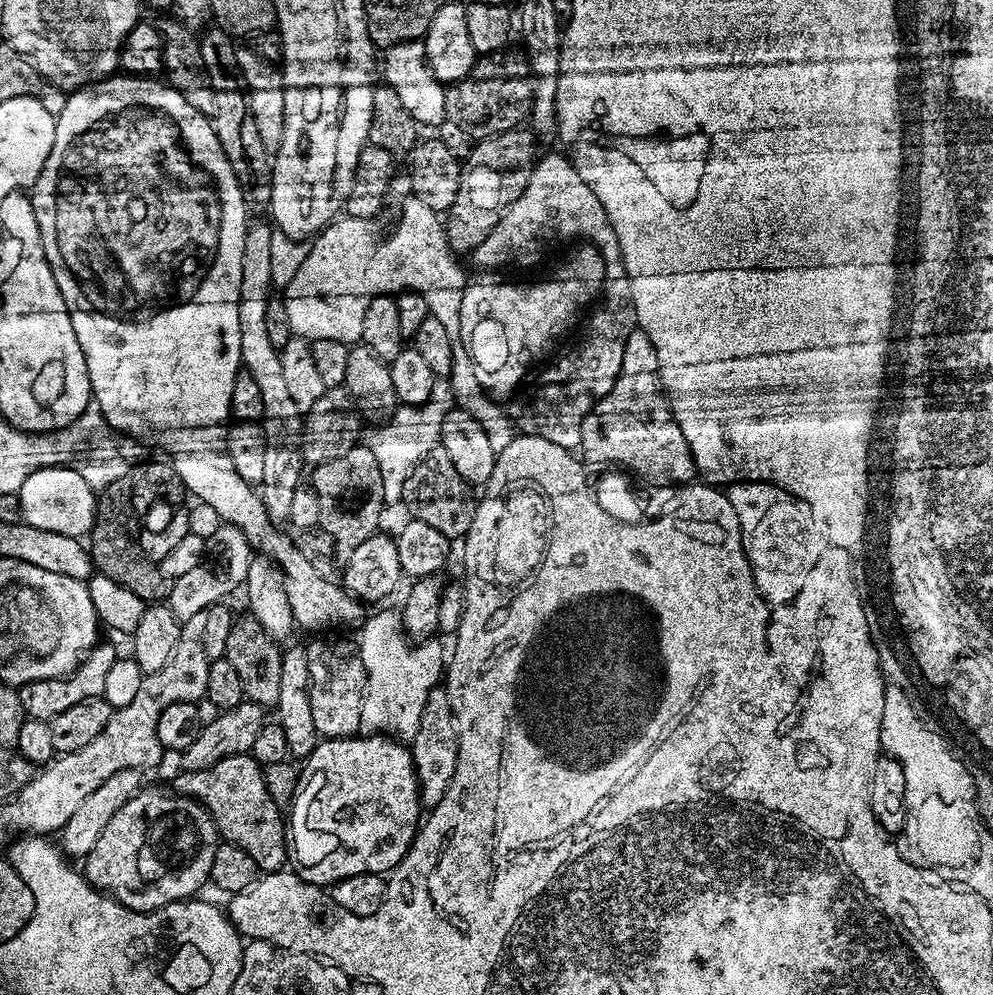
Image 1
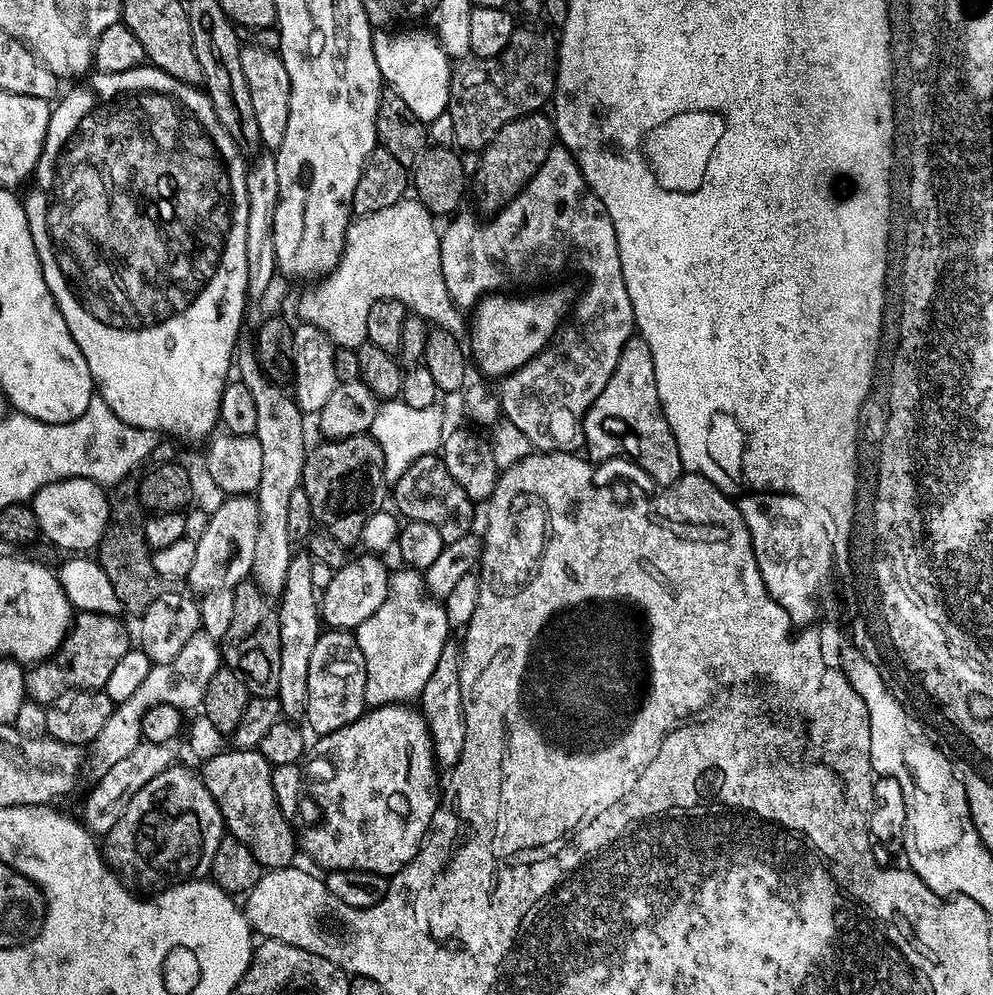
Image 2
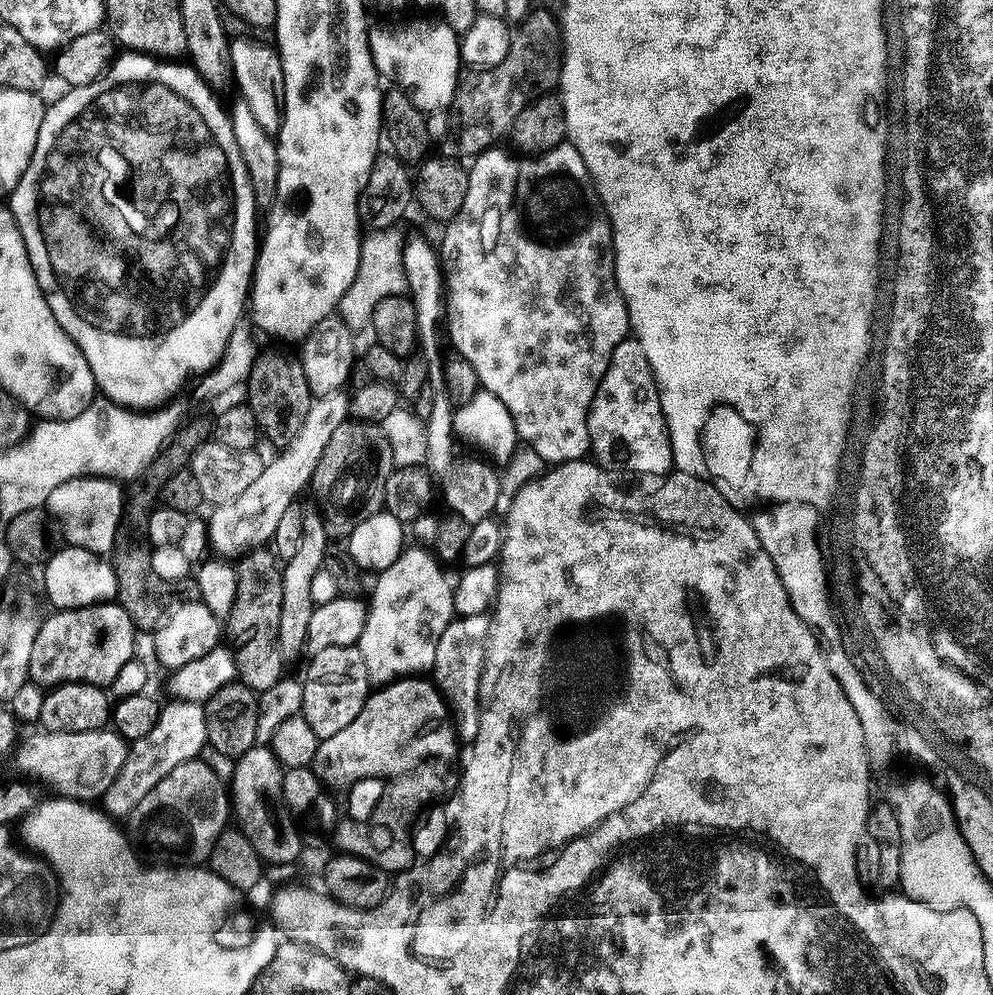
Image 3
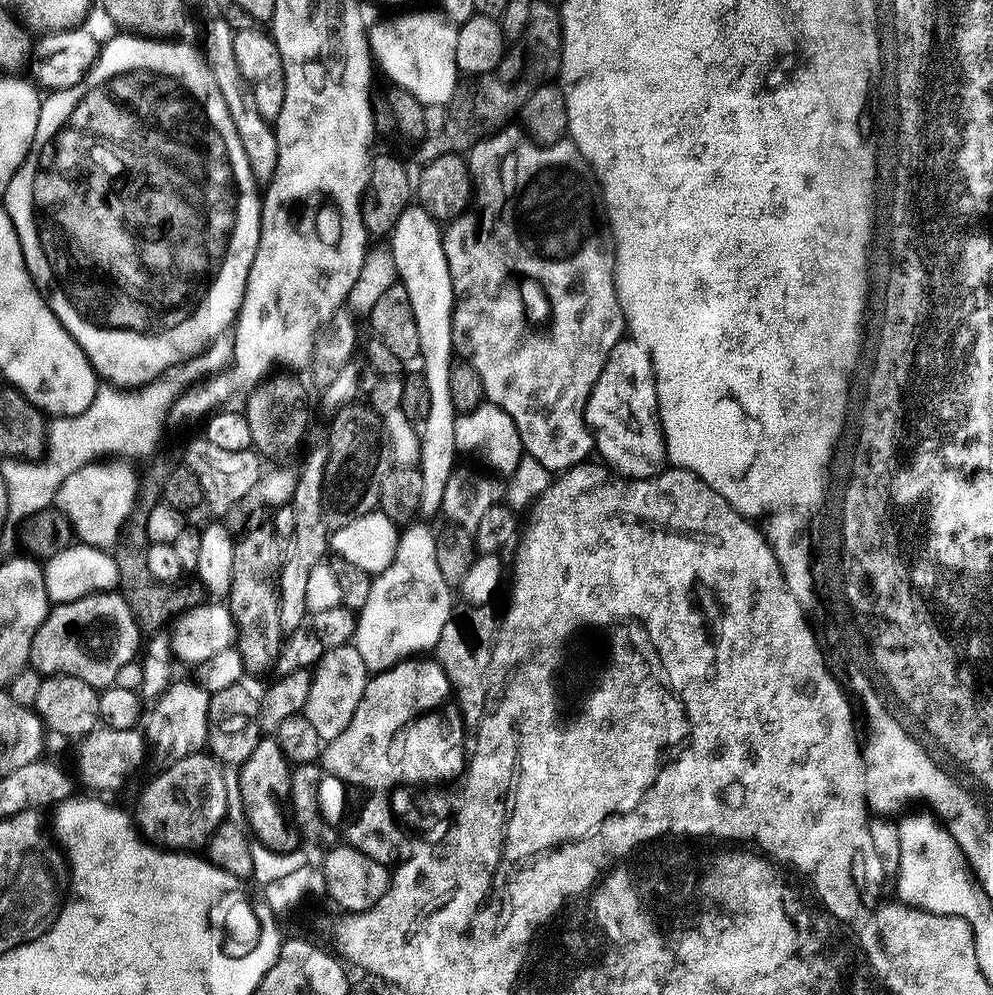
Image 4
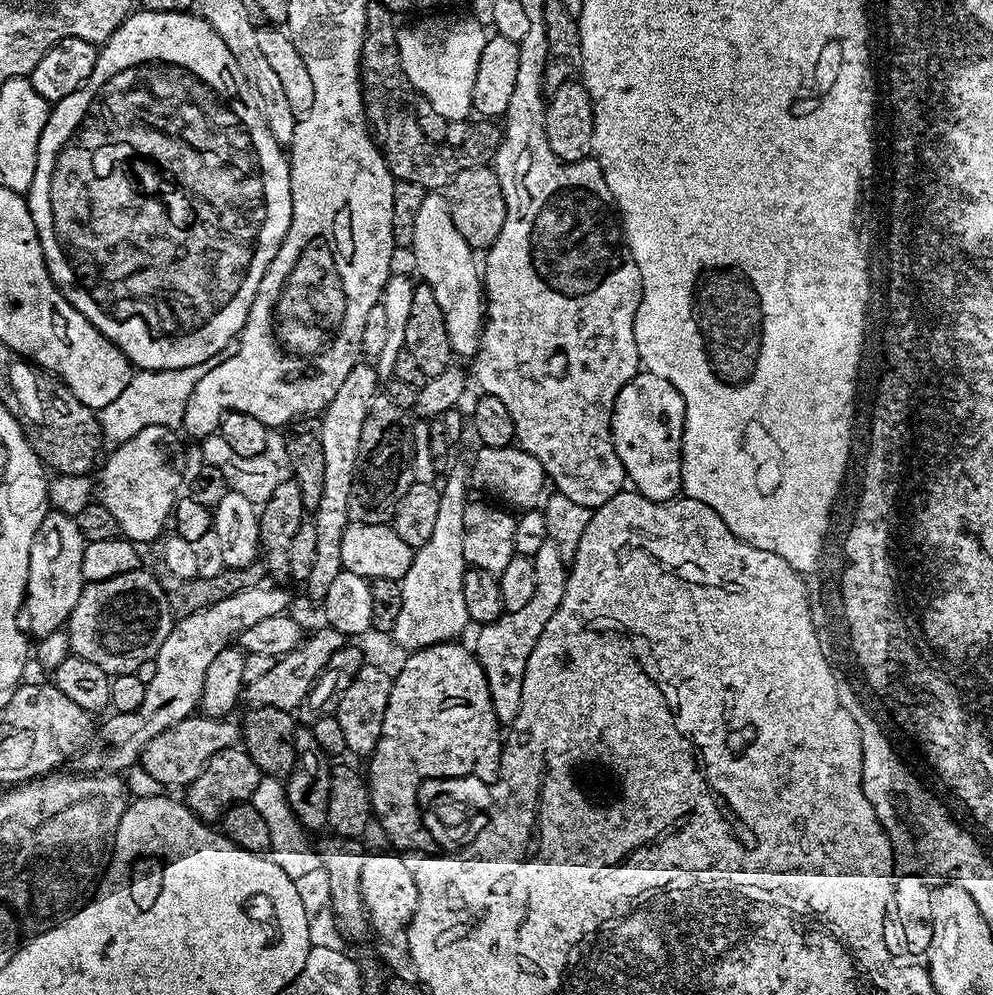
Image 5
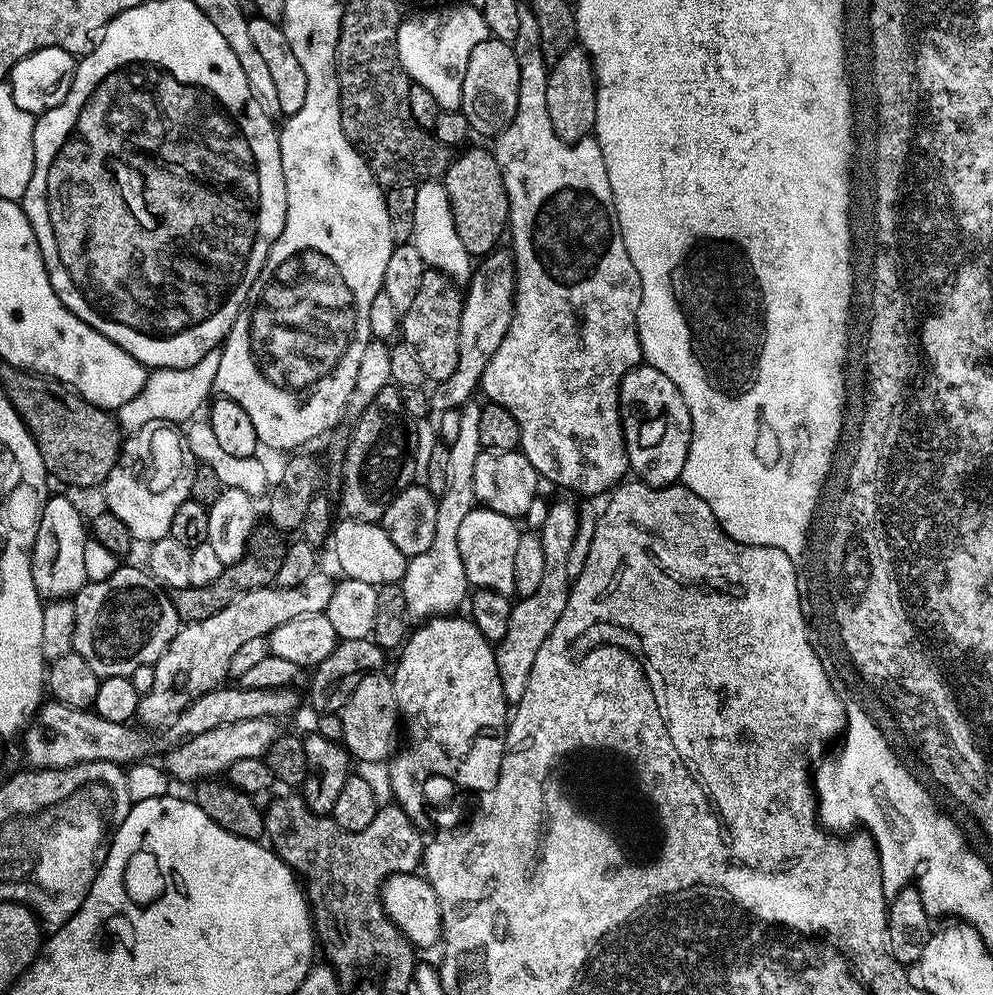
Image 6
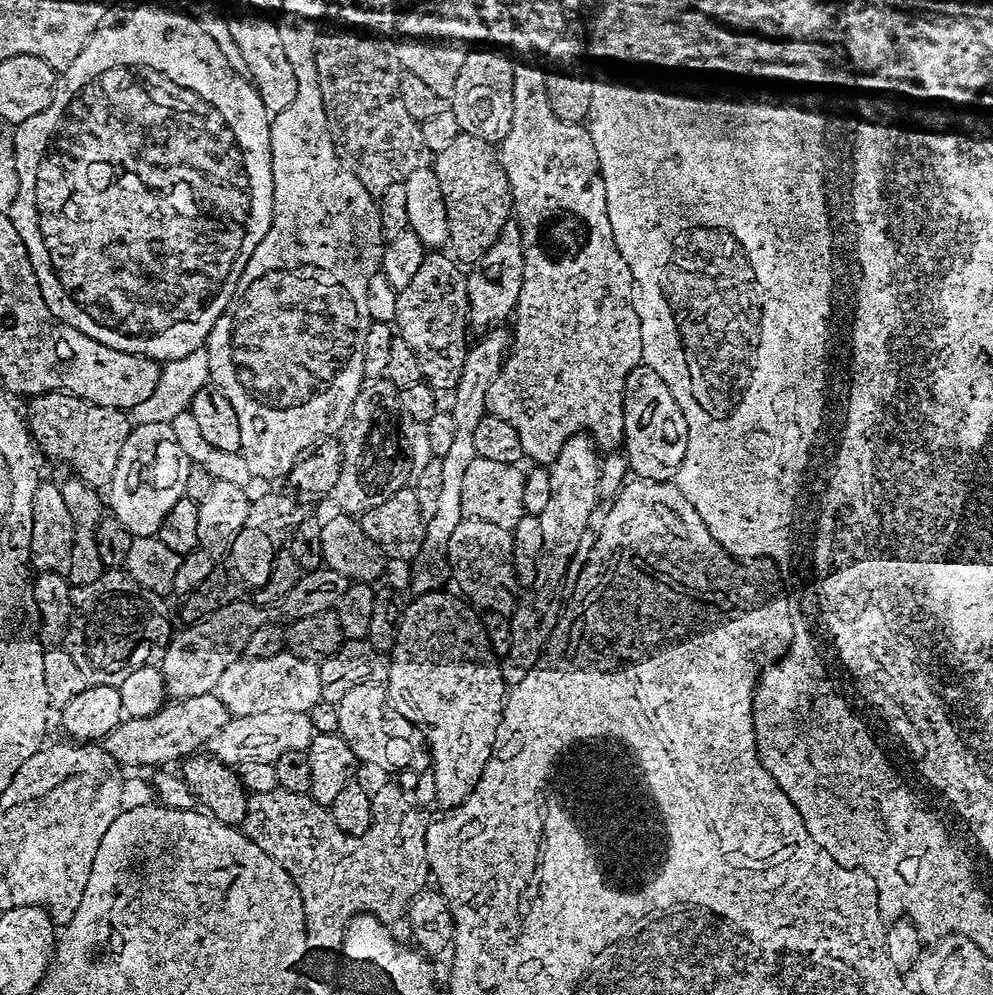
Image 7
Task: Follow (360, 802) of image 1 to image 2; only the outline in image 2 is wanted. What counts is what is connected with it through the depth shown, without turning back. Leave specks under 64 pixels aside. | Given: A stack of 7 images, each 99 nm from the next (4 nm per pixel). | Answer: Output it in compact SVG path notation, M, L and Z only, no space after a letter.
M386 702L381 708L368 708L364 715L359 716L354 722L342 726L342 730L334 730L329 736L319 737L315 742L317 744L313 743L310 748L312 761L306 764L306 788L310 796L316 799L316 804L320 807L321 814L324 815L324 821L317 828L310 829L305 836L302 836L303 851L305 848L324 867L324 870L370 871L387 878L395 876L419 854L422 838L427 836L429 828L436 819L438 797L442 792L442 776L440 780L439 774L441 773L438 771L436 756L432 753L432 735L424 720L424 713L419 707L409 706L407 703L390 704Z

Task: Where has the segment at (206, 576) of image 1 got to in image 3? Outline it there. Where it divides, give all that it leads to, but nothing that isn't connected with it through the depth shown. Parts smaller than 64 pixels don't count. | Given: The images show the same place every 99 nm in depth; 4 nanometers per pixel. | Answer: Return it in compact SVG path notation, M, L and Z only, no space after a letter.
M343 391L317 397L307 411L298 434L281 449L272 460L265 463L262 474L240 496L230 502L217 505L207 521L208 541L211 551L222 560L236 560L248 551L267 543L276 532L283 511L292 504L304 488L311 483L317 460L338 426L344 424L350 414L350 400Z

